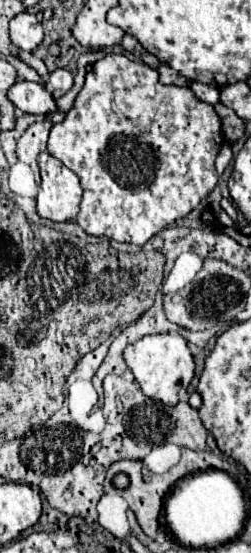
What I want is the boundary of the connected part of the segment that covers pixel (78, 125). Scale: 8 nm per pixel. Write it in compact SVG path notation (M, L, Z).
M109 53L91 65L67 117L53 125L47 151L81 179L83 199L77 223L87 235L145 245L165 225L183 219L217 185L215 157L223 145L221 121L213 105L195 99L189 87L163 85L157 69Z

